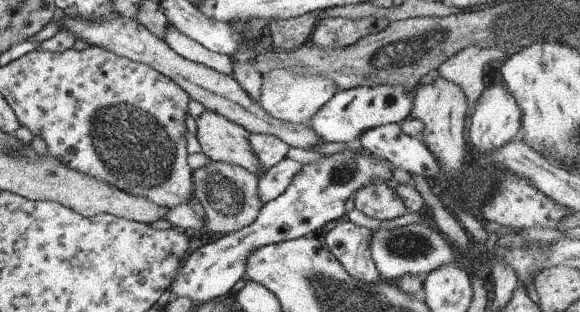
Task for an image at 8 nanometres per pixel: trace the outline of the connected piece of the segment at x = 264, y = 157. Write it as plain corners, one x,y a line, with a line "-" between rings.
253,133
249,136
249,144
251,144
251,150
257,156
259,164
268,170
277,163
283,162
291,148
281,138
273,136
273,134

